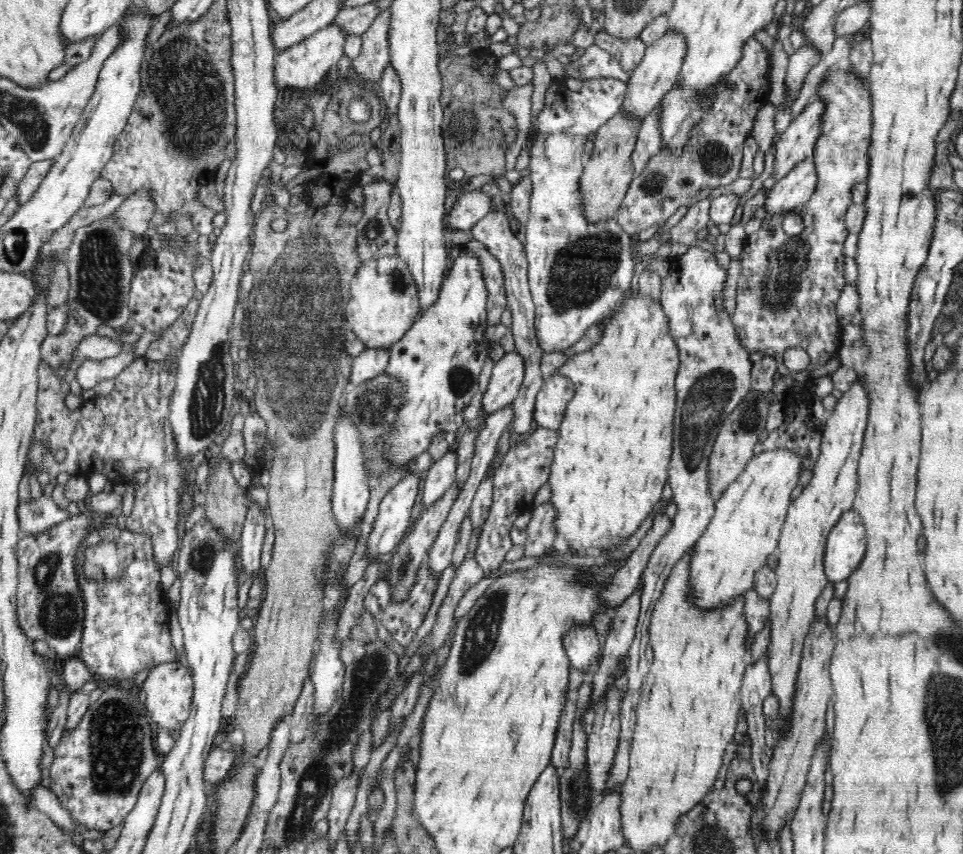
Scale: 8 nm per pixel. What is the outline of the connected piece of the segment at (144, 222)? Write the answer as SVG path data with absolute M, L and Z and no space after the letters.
M142 189L124 199L114 215L116 215L116 221L122 225L122 229L128 229L141 236L148 228L154 212L156 212L154 199L146 189Z

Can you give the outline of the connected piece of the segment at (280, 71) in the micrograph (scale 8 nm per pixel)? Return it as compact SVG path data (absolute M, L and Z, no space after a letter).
M330 24L322 30L318 30L317 33L306 38L294 46L290 46L288 50L277 54L274 62L274 85L276 89L288 90L300 90L300 92L306 92L306 90L312 90L313 94L316 89L321 89L321 83L327 80L328 72L332 67L335 67L338 61L344 55L344 45L347 40L347 34L344 30L336 25Z

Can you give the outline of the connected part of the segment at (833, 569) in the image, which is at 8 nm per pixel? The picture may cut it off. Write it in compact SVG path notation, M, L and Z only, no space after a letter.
M853 509L844 511L828 534L824 556L824 570L829 582L847 580L860 564L866 550L866 530Z

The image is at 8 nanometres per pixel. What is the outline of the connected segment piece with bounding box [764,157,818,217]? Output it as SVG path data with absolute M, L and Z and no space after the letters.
M808 157L799 162L769 190L764 205L768 217L779 212L796 211L812 196L817 182L813 159Z

